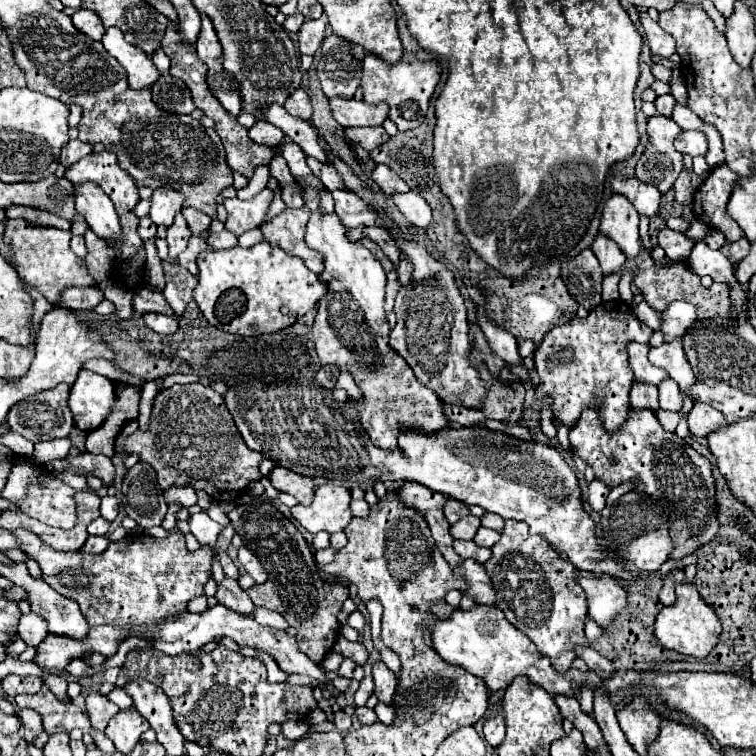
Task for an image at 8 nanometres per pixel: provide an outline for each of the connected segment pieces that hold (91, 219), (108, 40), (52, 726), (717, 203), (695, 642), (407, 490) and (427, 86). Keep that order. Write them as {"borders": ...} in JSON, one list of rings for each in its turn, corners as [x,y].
{"borders":[[[[86,182],[76,186],[76,212],[86,218],[90,230],[98,238],[106,242],[120,240],[122,228],[114,204],[96,184]]],[[[108,28],[102,38],[102,44],[104,44],[106,52],[124,66],[130,88],[134,88],[134,90],[148,88],[160,78],[160,72],[154,68],[150,56],[146,56],[140,48],[128,44],[124,40],[120,28]]],[[[42,686],[42,690],[38,694],[16,696],[14,700],[16,700],[18,708],[36,710],[42,716],[46,734],[70,732],[74,728],[80,728],[82,732],[88,732],[88,734],[94,732],[86,712],[82,712],[74,702],[58,700],[46,686]]],[[[720,164],[712,168],[694,196],[694,216],[700,222],[722,232],[728,242],[736,242],[744,236],[740,226],[726,214],[726,204],[732,196],[736,180],[738,176],[726,164]]],[[[688,582],[676,584],[676,602],[670,608],[664,606],[660,610],[660,614],[656,618],[656,626],[654,626],[654,634],[656,634],[658,642],[664,644],[664,648],[676,650],[680,654],[696,656],[696,658],[706,658],[710,654],[710,650],[716,646],[720,630],[722,630],[722,626],[720,626],[714,610],[700,600],[698,590],[694,588],[694,584],[688,584]]],[[[402,482],[396,490],[398,500],[402,500],[402,504],[406,504],[406,508],[414,508],[416,512],[422,512],[424,520],[430,526],[432,538],[436,540],[438,550],[442,552],[442,556],[446,558],[446,562],[454,568],[456,564],[462,562],[462,558],[454,552],[452,548],[452,536],[450,536],[450,524],[444,518],[444,504],[446,500],[450,500],[448,496],[442,496],[440,492],[434,492],[422,484],[416,482]]],[[[366,54],[364,58],[364,74],[362,74],[362,90],[364,90],[364,102],[368,104],[380,104],[386,102],[390,106],[390,120],[398,126],[398,130],[412,130],[418,124],[422,124],[430,98],[436,90],[436,84],[440,80],[440,66],[436,62],[422,62],[422,64],[386,64],[384,60],[376,58],[374,54]]]]}

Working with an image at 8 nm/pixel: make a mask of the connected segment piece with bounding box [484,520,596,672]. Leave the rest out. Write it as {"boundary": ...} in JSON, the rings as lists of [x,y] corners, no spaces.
{"boundary":[[[506,520],[504,530],[502,530],[502,538],[494,544],[492,548],[492,558],[484,564],[486,574],[492,580],[492,588],[496,590],[496,606],[504,612],[506,620],[516,626],[520,632],[524,632],[534,644],[536,648],[550,658],[554,670],[558,672],[566,672],[572,664],[572,660],[576,658],[574,654],[574,644],[586,644],[586,636],[584,636],[584,620],[586,620],[586,594],[578,584],[580,576],[594,576],[592,572],[580,572],[578,568],[574,568],[570,562],[562,560],[544,538],[530,534],[528,526],[522,522],[514,522],[514,520]]]}

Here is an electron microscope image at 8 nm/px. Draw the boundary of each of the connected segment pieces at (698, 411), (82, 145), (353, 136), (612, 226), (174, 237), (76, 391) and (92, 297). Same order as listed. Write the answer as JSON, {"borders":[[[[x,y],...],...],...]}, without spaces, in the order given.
{"borders":[[[[694,402],[694,408],[688,416],[688,428],[694,436],[706,436],[708,432],[712,432],[724,424],[726,424],[726,420],[716,408],[710,408],[708,404],[702,404],[702,402]]],[[[70,140],[70,142],[62,148],[60,164],[62,164],[64,168],[68,168],[68,166],[72,166],[76,160],[80,160],[80,158],[84,158],[84,156],[88,156],[88,154],[92,154],[92,146],[90,146],[90,144],[86,144],[86,142],[82,142],[82,140]]],[[[376,126],[376,128],[346,128],[346,138],[362,146],[366,152],[372,152],[376,146],[384,144],[390,136],[382,126]]],[[[614,194],[604,204],[600,234],[606,234],[610,240],[614,240],[618,248],[628,256],[628,260],[634,260],[638,256],[642,248],[638,236],[638,212],[624,196]]],[[[178,212],[174,218],[174,224],[168,226],[168,234],[166,234],[166,242],[170,246],[170,258],[172,260],[186,248],[190,236],[192,236],[192,232],[190,232],[184,216],[182,216],[182,212]]],[[[80,370],[68,400],[68,406],[74,414],[74,426],[84,432],[98,428],[106,422],[106,416],[110,416],[114,400],[116,390],[112,380],[90,370]]],[[[70,288],[64,290],[58,306],[76,308],[76,310],[94,310],[104,300],[104,294],[98,288]]]]}

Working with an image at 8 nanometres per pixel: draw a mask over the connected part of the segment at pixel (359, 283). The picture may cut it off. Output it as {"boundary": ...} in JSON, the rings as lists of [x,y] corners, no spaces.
{"boundary":[[[304,188],[302,198],[312,210],[304,240],[308,248],[322,256],[324,272],[320,276],[328,282],[328,292],[318,302],[318,314],[312,328],[318,360],[322,366],[336,366],[340,372],[350,372],[354,376],[362,398],[350,398],[350,404],[358,408],[362,428],[370,434],[374,446],[400,452],[400,430],[436,434],[450,422],[442,410],[438,394],[424,388],[406,360],[388,344],[392,328],[384,312],[386,272],[382,264],[368,248],[362,248],[360,242],[350,242],[346,238],[346,228],[340,224],[336,214],[318,214],[318,190]]]}

